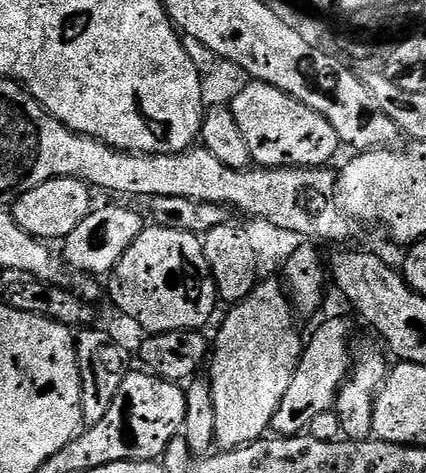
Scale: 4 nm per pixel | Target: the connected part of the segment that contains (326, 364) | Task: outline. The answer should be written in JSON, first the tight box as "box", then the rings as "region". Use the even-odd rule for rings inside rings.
{"box":[271,319,354,435],"region":[[[328,319],[310,338],[305,342],[304,352],[300,355],[300,361],[295,367],[293,380],[286,389],[286,394],[282,397],[282,405],[279,411],[272,418],[271,430],[276,435],[296,435],[307,430],[310,421],[318,417],[319,413],[333,410],[340,388],[347,378],[351,376],[351,368],[354,363],[352,347],[348,344],[348,327],[340,319]]]}

